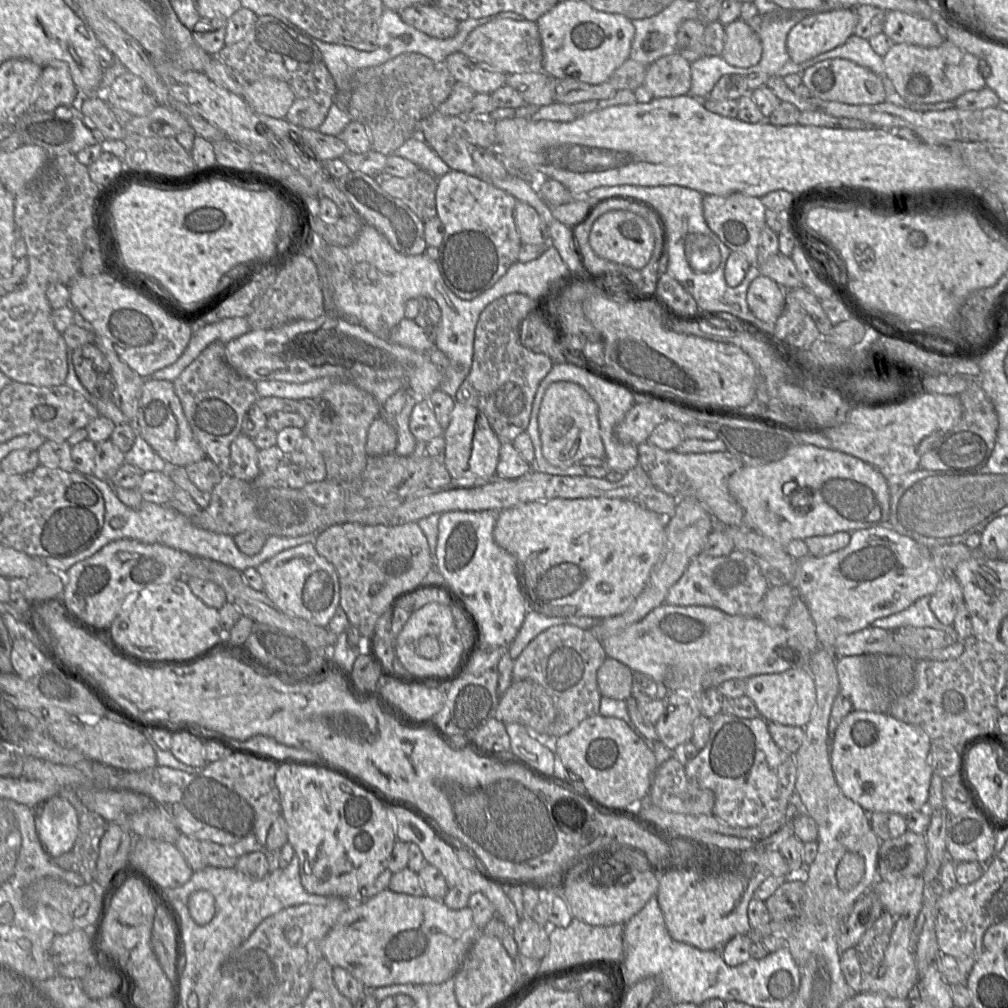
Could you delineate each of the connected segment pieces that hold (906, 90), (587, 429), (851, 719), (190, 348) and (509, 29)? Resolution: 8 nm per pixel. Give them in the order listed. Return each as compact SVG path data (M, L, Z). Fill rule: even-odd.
M946 39L938 47L895 43L883 56L883 64L896 91L908 103L955 101L967 91L986 86L981 60Z
M558 381L547 388L538 413L538 429L543 456L553 466L568 468L589 456L605 459L597 405L576 383Z
M852 710L836 729L830 742L830 762L842 793L866 812L897 813L902 816L926 808L933 770L930 765L931 739L919 726L886 713Z
M245 317L225 318L205 325L193 333L186 349L173 364L155 371L149 378L173 382L210 343L220 341L227 344L250 330L251 328Z
M499 19L478 26L465 39L460 51L472 62L505 74L538 73L543 70L543 51L535 22Z

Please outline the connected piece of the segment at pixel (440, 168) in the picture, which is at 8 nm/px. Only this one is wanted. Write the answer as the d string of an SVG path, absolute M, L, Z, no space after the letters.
M415 133L410 136L394 154L412 161L436 178L450 171L448 165L419 135Z

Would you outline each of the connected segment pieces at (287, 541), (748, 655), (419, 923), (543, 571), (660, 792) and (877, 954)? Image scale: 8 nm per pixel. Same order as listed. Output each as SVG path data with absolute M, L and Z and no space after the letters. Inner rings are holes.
M91 474L83 476L90 480L98 488L104 499L105 515L100 534L86 550L73 557L64 559L34 557L35 559L39 559L39 561L51 572L58 572L63 576L75 564L90 558L108 543L120 539L132 539L146 544L162 544L186 552L191 556L199 556L220 562L243 572L250 567L257 568L261 563L284 550L308 542L313 543L318 534L309 533L298 537L268 536L266 543L258 554L254 556L247 556L238 549L233 536L214 533L199 528L191 522L189 517L176 511L169 505L159 505L152 502L142 501L141 506L138 509L132 509L124 505L118 499L114 491L114 487L109 481L101 480ZM113 517L121 517L124 520L124 525L119 529L112 528L110 521Z
M663 603L649 612L642 620L630 625L622 632L612 635L602 641L607 658L597 671L597 685L602 696L615 700L626 701L632 696L632 674L640 672L650 676L655 681L664 684L670 692L701 695L707 689L716 688L719 684L731 679L748 679L752 676L762 674L782 673L792 668L807 668L811 652L802 646L796 639L791 637L784 626L770 626L759 617L746 617L740 615L729 615L718 608L706 606L674 606Z
M386 888L362 902L352 903L325 936L321 950L332 967L344 968L367 989L396 984L440 984L455 975L480 931L468 906L453 910L442 900L425 894L411 896Z
M553 498L518 504L499 512L493 538L497 545L512 554L518 565L518 588L527 600L527 610L532 609L548 617L588 616L603 619L628 610L644 589L650 572L662 556L665 544L666 518L647 509L637 500L620 498Z
M674 755L657 767L648 798L662 810L685 815L711 815L715 803L713 791L694 785Z
M884 911L854 946L863 974L870 974L884 959L896 917Z

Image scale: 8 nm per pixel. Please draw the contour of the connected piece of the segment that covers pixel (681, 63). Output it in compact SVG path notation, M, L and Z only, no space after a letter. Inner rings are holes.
M677 52L648 65L643 85L654 98L690 94L691 62Z

